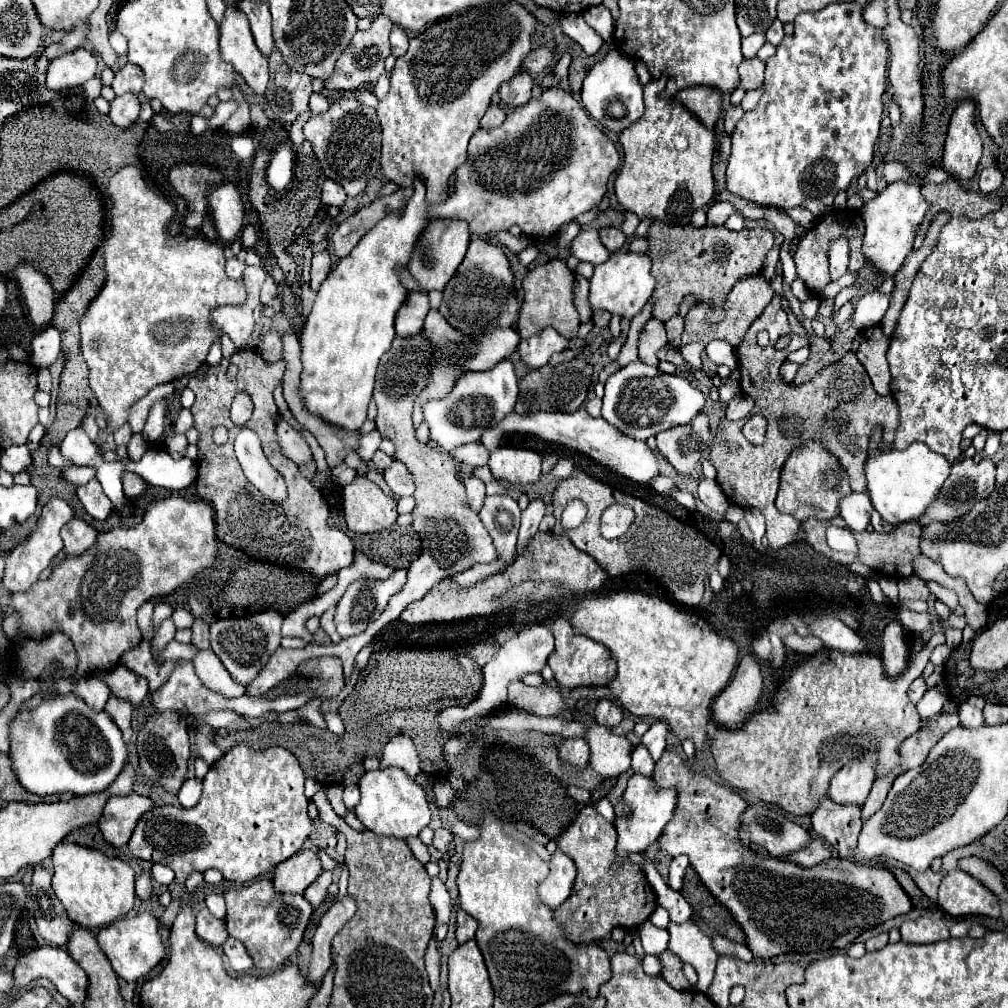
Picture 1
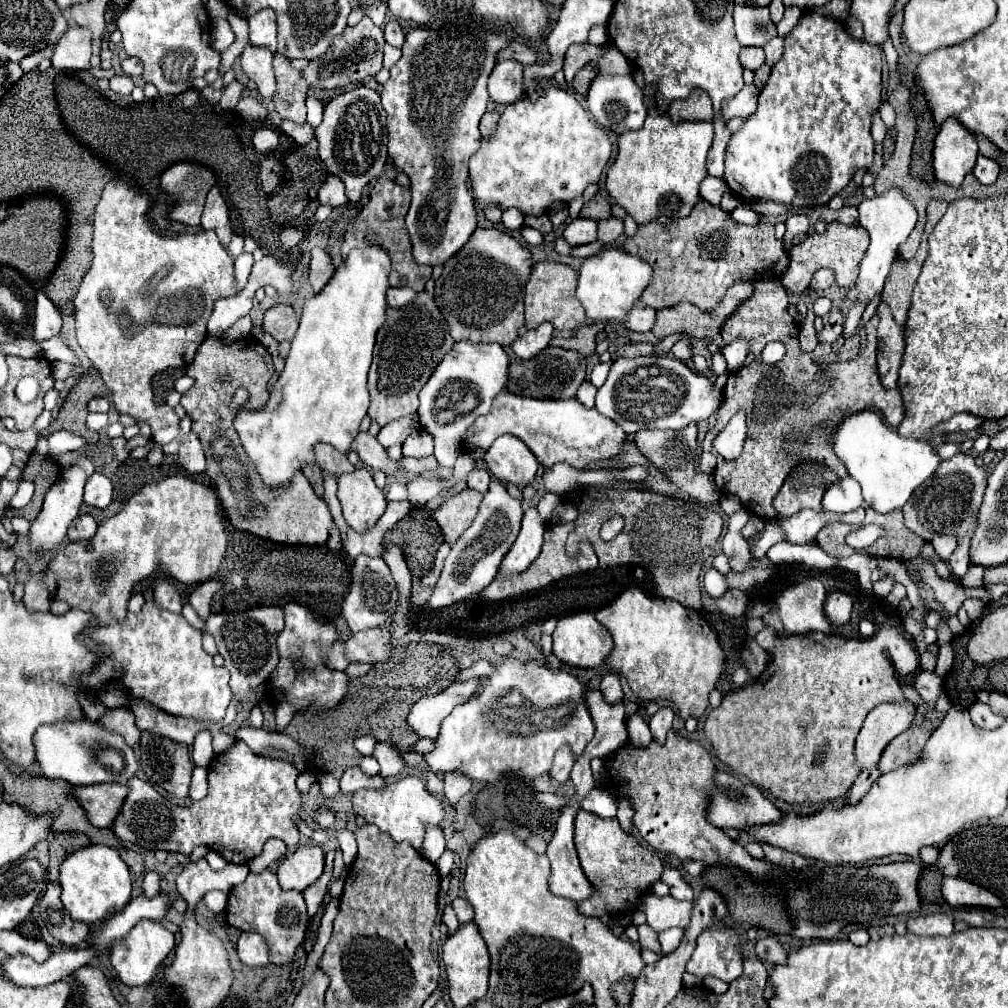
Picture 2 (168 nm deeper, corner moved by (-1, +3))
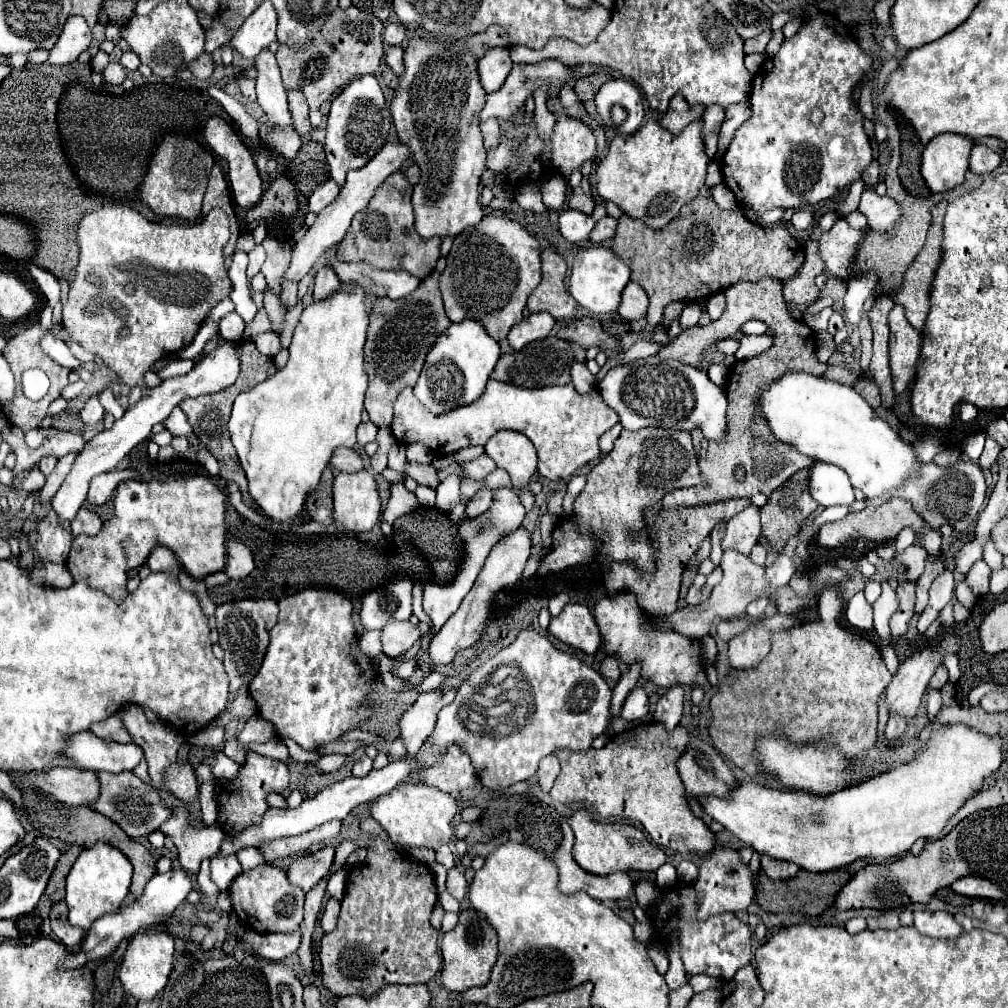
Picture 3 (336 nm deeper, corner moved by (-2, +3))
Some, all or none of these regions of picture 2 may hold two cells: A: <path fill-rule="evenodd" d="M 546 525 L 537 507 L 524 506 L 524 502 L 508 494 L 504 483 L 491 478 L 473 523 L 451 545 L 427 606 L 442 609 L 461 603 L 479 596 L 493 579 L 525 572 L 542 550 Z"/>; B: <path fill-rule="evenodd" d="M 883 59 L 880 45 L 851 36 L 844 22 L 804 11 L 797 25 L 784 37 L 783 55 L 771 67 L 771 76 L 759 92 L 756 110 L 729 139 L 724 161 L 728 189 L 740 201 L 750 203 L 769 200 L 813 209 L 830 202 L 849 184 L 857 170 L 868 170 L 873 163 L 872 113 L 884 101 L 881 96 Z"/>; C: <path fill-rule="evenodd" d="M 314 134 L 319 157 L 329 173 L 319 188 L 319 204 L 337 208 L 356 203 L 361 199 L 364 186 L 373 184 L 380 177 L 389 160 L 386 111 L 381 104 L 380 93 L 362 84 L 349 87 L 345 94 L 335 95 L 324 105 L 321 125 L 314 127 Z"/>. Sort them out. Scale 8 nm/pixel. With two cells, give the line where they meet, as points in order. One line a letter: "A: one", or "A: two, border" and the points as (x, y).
A: two, border (525, 506), (519, 531), (500, 561), (496, 577)
B: one
C: two, border (329, 174), (336, 175), (344, 184), (348, 202)

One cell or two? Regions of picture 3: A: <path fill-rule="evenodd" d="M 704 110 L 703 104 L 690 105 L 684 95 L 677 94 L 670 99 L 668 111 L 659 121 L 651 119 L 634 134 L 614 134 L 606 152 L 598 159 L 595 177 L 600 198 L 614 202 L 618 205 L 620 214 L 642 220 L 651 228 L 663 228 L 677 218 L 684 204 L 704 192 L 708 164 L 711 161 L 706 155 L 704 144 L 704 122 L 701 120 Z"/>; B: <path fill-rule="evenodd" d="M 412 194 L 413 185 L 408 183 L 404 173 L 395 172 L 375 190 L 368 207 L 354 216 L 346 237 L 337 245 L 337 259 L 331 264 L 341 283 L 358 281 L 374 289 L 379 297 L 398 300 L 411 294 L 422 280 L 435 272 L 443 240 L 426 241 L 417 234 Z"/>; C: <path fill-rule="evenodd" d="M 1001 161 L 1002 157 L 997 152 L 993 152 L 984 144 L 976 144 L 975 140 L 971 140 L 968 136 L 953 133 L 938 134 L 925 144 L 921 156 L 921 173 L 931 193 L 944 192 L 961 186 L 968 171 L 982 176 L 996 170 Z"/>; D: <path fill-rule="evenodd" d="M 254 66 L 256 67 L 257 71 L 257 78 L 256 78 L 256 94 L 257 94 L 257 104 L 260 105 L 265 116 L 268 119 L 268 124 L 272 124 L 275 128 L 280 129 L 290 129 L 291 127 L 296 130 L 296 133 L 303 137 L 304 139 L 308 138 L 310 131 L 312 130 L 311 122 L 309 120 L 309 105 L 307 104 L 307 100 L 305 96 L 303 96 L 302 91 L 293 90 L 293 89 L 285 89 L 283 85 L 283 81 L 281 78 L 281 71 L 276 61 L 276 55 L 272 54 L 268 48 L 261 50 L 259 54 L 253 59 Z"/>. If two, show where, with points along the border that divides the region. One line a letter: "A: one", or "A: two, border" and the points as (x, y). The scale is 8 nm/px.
A: two, border (700, 119), (690, 122), (676, 134), (660, 124), (659, 121)
B: two, border (337, 259), (343, 262), (365, 262), (370, 266), (386, 270), (400, 268), (421, 280)
C: two, border (976, 144), (969, 153), (969, 170)
D: two, border (286, 89), (287, 105), (293, 126)

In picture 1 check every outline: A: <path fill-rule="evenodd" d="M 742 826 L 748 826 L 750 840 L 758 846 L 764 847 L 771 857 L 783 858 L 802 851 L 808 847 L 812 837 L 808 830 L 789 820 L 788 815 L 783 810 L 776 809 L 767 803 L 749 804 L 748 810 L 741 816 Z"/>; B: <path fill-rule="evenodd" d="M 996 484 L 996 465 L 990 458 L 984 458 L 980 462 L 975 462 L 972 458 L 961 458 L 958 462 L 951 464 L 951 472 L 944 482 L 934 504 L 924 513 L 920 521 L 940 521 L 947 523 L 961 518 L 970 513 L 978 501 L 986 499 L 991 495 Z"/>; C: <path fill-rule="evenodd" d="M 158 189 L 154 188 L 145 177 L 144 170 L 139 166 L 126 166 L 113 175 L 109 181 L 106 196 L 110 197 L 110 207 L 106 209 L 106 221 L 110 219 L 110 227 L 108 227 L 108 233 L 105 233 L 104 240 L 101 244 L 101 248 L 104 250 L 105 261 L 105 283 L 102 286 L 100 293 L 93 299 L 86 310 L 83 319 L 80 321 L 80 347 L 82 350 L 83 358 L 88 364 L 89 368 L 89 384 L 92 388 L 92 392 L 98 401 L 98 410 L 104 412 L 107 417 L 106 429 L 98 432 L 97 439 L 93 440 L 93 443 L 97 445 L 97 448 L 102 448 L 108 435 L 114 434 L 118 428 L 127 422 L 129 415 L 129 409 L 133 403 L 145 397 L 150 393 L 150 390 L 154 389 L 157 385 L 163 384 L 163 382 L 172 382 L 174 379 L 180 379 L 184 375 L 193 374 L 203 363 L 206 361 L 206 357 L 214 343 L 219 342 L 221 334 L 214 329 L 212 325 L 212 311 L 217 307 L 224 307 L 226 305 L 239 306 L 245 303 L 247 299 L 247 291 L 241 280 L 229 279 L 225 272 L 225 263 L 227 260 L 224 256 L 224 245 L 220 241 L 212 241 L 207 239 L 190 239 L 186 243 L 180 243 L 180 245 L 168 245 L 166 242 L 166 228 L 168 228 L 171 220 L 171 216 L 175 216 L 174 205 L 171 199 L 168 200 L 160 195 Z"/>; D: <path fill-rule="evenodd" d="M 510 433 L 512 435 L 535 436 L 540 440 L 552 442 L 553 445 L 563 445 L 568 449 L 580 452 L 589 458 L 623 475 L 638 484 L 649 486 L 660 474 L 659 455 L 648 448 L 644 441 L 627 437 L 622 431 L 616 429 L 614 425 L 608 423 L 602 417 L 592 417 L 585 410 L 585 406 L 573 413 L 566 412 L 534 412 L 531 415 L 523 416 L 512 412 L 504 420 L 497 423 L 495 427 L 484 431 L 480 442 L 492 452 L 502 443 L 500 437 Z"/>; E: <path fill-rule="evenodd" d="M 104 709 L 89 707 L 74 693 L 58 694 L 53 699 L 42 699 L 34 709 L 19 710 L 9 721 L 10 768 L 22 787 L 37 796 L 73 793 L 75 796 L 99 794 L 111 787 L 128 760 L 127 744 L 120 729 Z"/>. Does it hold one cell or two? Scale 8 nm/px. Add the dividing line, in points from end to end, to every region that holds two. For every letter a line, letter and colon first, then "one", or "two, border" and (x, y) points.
A: one
B: one
C: one
D: one
E: one

